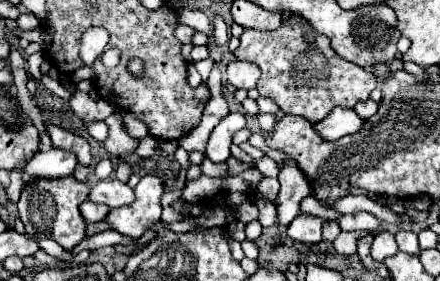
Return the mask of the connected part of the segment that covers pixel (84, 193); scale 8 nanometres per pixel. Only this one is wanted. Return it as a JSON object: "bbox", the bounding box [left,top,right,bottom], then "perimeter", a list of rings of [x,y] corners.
{"bbox":[18,177,90,251],"perimeter":[[[62,177],[62,179],[32,179],[20,195],[18,201],[18,213],[26,227],[26,233],[30,233],[34,239],[54,239],[58,245],[62,245],[66,251],[74,249],[86,233],[86,223],[78,211],[80,203],[88,199],[90,187],[84,181],[76,181],[74,177]]]}

